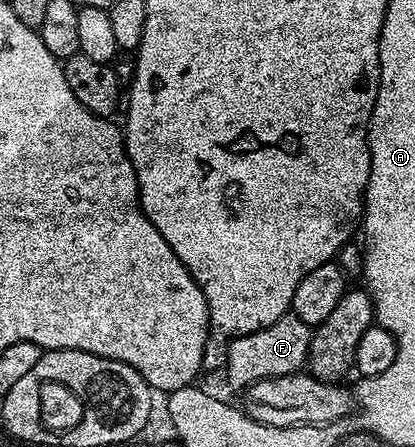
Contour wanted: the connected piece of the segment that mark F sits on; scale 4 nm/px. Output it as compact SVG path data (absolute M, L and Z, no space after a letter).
M288 312L269 327L249 335L234 337L228 343L228 360L223 369L230 386L245 390L263 378L289 376L291 373L302 371L308 363L312 333L310 325Z

